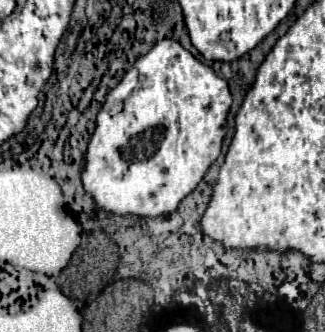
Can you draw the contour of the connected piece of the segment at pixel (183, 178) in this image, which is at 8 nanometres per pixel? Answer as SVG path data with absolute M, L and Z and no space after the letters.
M158 41L126 71L98 111L96 129L88 141L82 167L84 191L98 209L122 217L158 217L174 211L178 203L196 189L208 167L220 155L230 105L232 95L224 79L220 79L208 65L194 59L178 41Z

